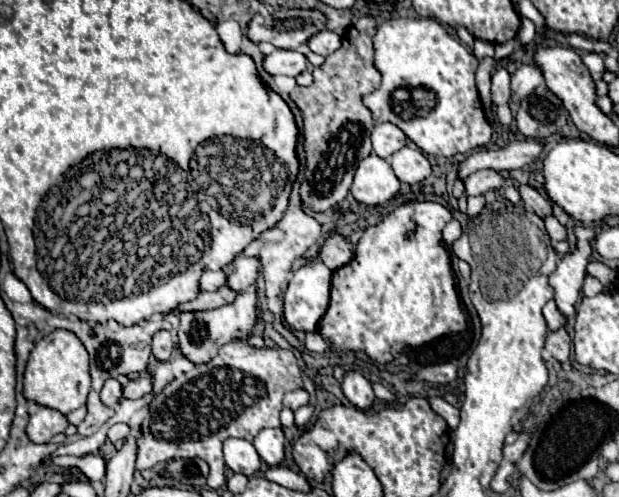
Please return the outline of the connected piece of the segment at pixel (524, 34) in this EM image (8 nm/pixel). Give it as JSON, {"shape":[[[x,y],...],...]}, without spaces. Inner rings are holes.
{"shape":[[[522,19],[521,26],[518,32],[518,37],[520,40],[520,44],[522,44],[522,48],[525,48],[532,43],[535,37],[536,27],[532,21],[529,19]]]}

